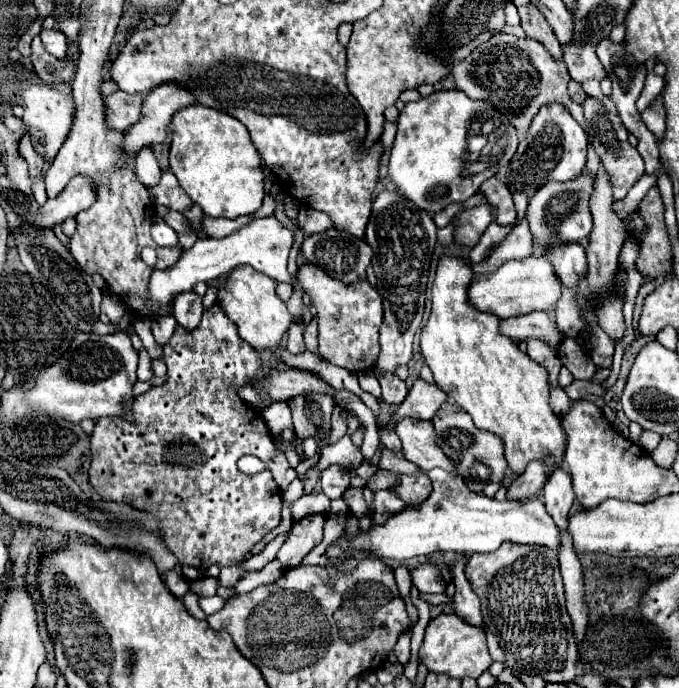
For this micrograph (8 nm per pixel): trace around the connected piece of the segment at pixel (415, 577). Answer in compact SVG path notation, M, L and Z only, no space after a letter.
M430 561L420 563L418 567L410 569L410 579L412 579L412 585L420 593L444 593L444 589L446 589L446 583L444 583L438 567Z

